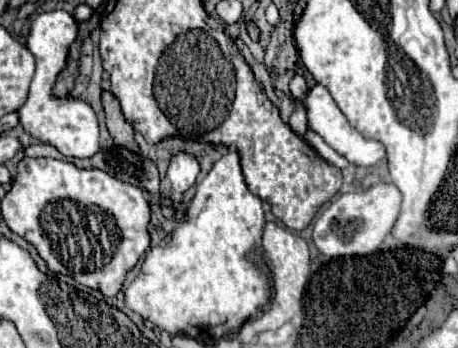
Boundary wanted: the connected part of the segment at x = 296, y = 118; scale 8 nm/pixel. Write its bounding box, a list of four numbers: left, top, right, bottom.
[289,101,307,137]

